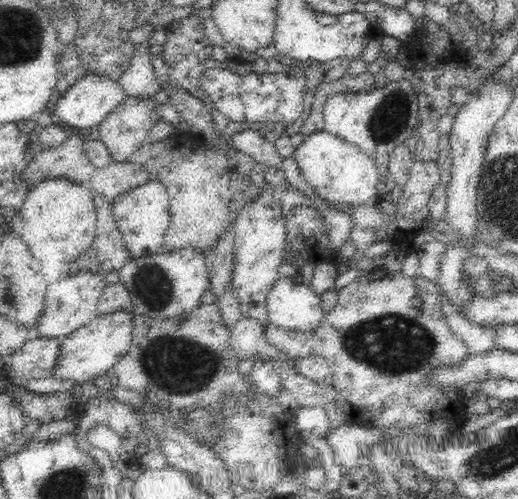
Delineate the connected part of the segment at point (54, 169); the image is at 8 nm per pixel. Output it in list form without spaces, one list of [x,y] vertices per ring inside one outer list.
[[[71,131],[68,138],[57,147],[42,148],[21,173],[29,189],[47,178],[69,178],[77,184],[88,184],[97,167],[83,150],[84,133]]]

